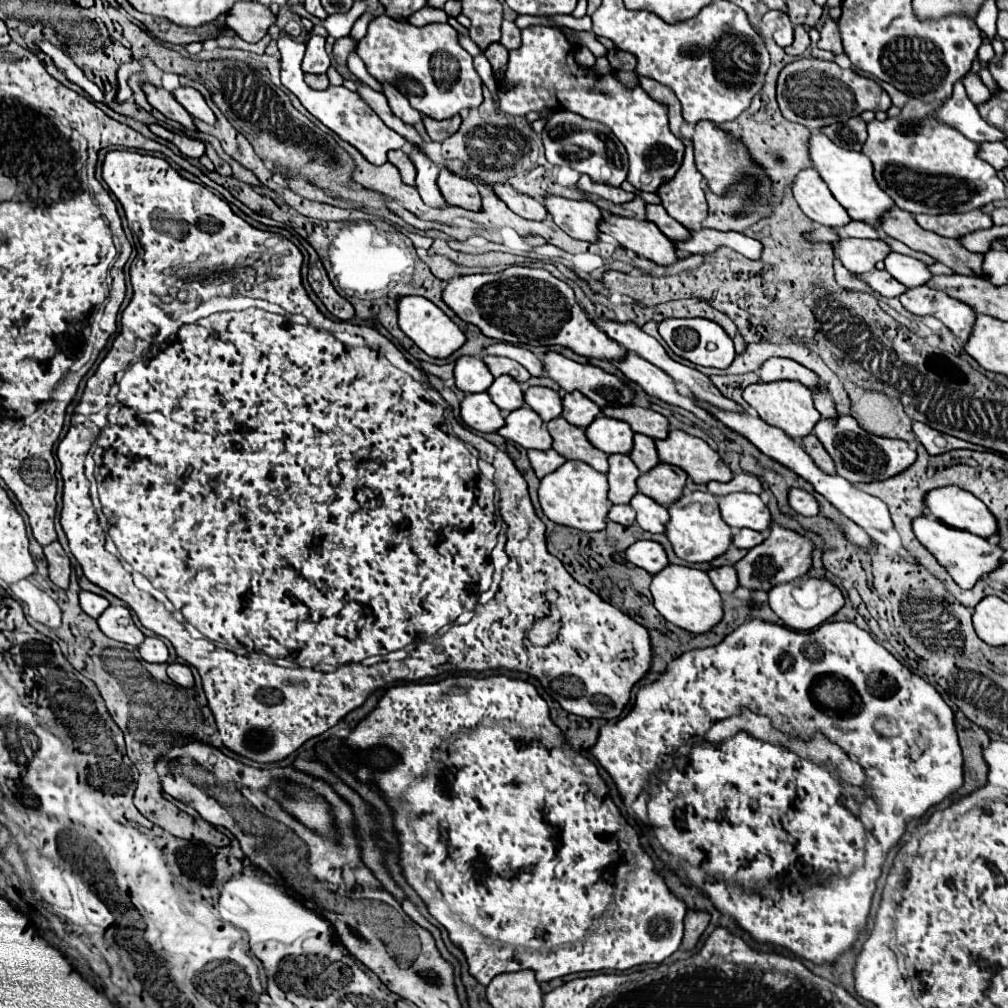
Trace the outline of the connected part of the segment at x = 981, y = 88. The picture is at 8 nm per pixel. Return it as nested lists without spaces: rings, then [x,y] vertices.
[[[968,73],[968,75],[964,77],[964,87],[966,87],[968,99],[970,99],[976,107],[982,105],[982,103],[986,103],[988,97],[990,97],[990,93],[988,93],[988,89],[986,89],[986,85],[982,83],[982,79],[980,79],[978,73]]]

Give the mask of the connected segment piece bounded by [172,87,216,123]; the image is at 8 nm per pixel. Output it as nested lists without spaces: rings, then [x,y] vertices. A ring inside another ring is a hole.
[[[178,87],[178,89],[172,91],[172,95],[192,117],[196,117],[204,123],[214,123],[216,121],[212,109],[206,105],[202,95],[194,87]]]

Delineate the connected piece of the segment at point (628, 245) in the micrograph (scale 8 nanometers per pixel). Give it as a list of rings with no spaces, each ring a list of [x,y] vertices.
[[[610,215],[598,225],[600,233],[612,235],[620,247],[634,251],[638,257],[646,257],[658,265],[670,265],[678,261],[674,243],[662,237],[662,231],[652,221],[638,221],[636,217]]]

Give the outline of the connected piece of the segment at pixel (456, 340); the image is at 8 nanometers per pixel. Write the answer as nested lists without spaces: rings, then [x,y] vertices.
[[[400,297],[398,299],[398,325],[400,329],[430,357],[446,359],[466,343],[462,329],[432,301],[424,297]]]

